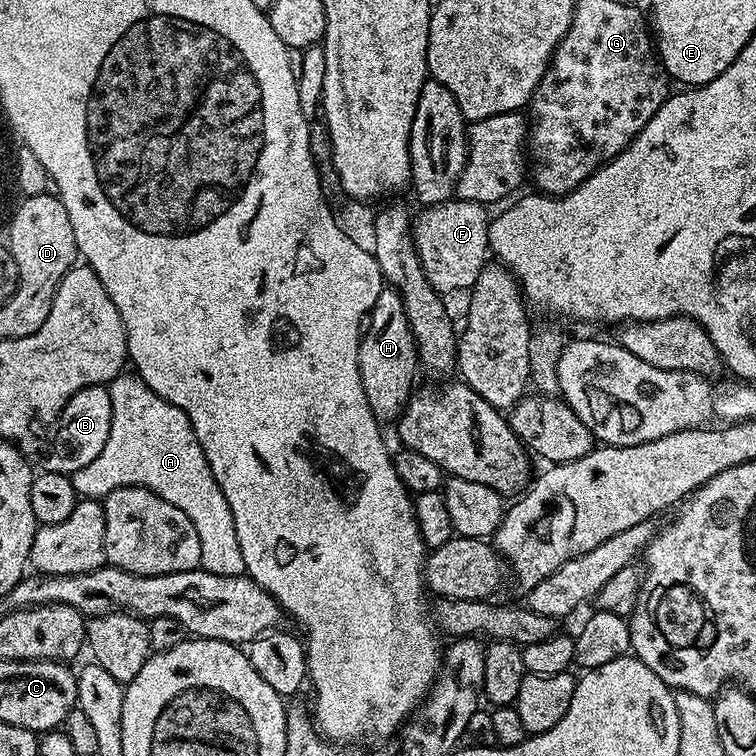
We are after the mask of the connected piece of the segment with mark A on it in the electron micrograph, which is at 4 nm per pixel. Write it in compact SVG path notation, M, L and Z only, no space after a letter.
M118 375L107 389L113 407L110 436L98 458L71 475L77 497L103 501L122 486L138 484L148 488L190 518L198 533L198 542L202 542L200 568L203 571L219 576L245 575L242 546L238 546L238 530L234 530L234 514L230 514L222 486L212 477L210 462L206 462L206 454L202 454L190 418L186 418L178 406L154 394L141 376Z

